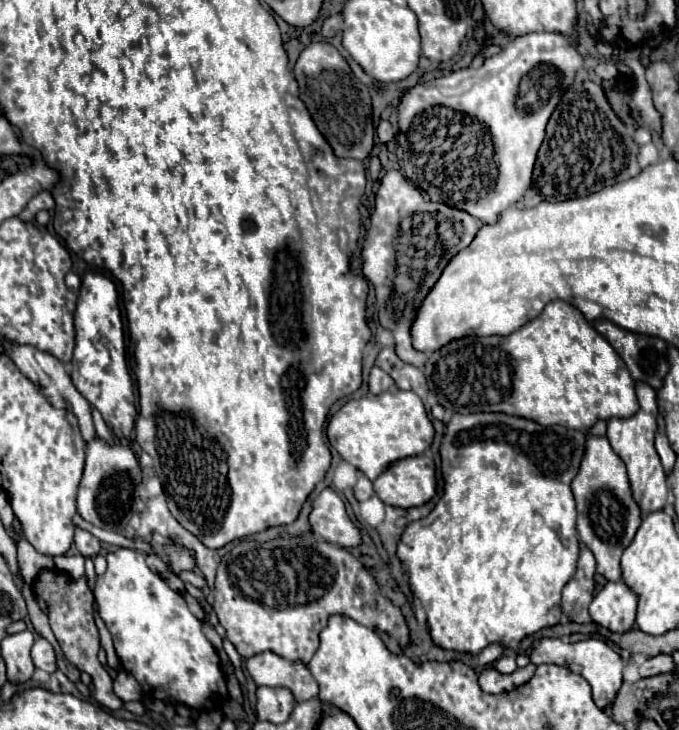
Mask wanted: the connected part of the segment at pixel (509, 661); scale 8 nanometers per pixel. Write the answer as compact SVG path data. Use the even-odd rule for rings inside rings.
M509 653L509 655L503 655L501 659L495 661L495 669L501 671L501 673L513 673L517 669L515 665L515 657Z

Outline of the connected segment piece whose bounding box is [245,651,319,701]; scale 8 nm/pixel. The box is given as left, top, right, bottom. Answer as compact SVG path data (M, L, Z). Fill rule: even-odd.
M271 651L249 657L245 663L249 675L257 685L287 687L295 693L295 701L307 701L317 697L319 685L311 671L301 661L287 661Z

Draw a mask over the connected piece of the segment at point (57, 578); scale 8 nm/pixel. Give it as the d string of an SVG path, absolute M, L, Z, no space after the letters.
M43 569L39 571L39 577L35 581L35 597L37 601L41 603L41 597L47 605L47 617L51 621L51 629L65 653L65 657L79 669L79 671L85 671L93 677L93 685L95 685L95 699L111 709L111 711L117 711L123 707L123 701L113 693L113 681L107 673L107 669L99 663L97 659L97 651L99 651L99 633L97 633L97 627L95 627L95 621L93 621L93 593L91 589L87 587L87 581L85 577L81 579L71 579L67 577L65 573L59 573L59 571L53 571L53 569Z

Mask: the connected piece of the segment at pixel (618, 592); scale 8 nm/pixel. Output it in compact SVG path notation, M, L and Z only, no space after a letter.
M607 583L589 605L591 619L615 633L627 633L635 625L637 595L623 583Z

